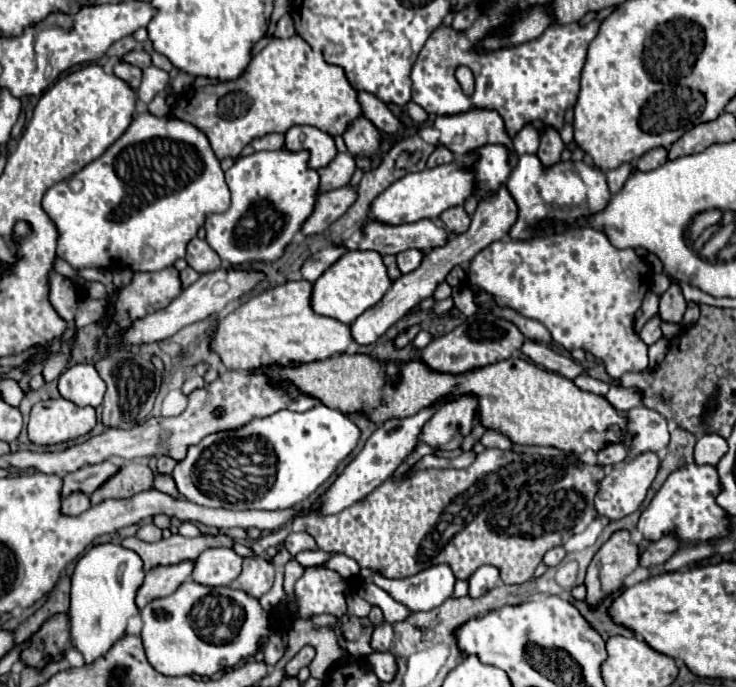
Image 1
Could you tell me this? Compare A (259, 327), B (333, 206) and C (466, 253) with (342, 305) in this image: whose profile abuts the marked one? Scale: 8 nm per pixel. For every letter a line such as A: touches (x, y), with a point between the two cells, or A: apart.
A: touches (323, 314)
B: apart
C: touches (372, 306)

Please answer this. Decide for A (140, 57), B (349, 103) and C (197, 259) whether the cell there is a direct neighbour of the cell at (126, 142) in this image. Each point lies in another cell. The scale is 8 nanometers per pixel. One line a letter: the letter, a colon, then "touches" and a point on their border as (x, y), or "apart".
A: apart
B: touches (202, 132)
C: touches (188, 244)

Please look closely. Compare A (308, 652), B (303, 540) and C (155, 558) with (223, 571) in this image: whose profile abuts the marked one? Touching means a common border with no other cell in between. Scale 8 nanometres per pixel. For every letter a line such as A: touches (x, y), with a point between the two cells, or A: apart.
A: apart
B: apart
C: touches (211, 548)

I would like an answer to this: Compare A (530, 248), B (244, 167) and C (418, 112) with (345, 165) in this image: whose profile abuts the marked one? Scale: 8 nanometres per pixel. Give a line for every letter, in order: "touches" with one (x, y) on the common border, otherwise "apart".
A: apart
B: touches (318, 182)
C: apart

